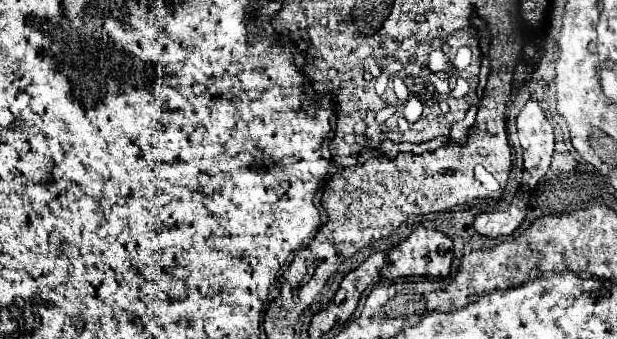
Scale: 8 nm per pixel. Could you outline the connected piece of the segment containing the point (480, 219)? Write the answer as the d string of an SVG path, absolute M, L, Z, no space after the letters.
M525 189L525 193L519 193L513 203L509 205L509 209L505 211L486 211L475 217L475 231L479 235L485 237L505 237L511 235L525 218L527 211L527 201L529 201L529 193Z

